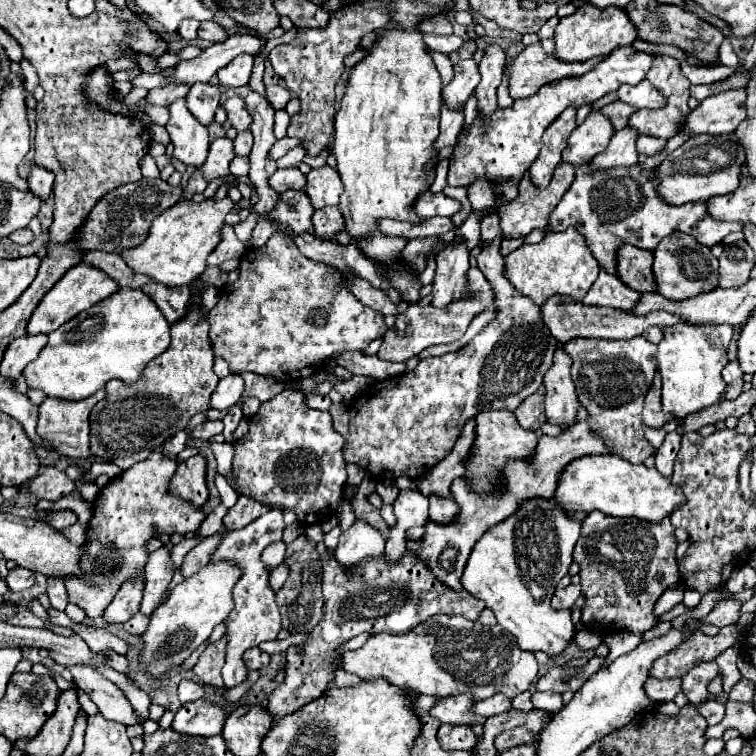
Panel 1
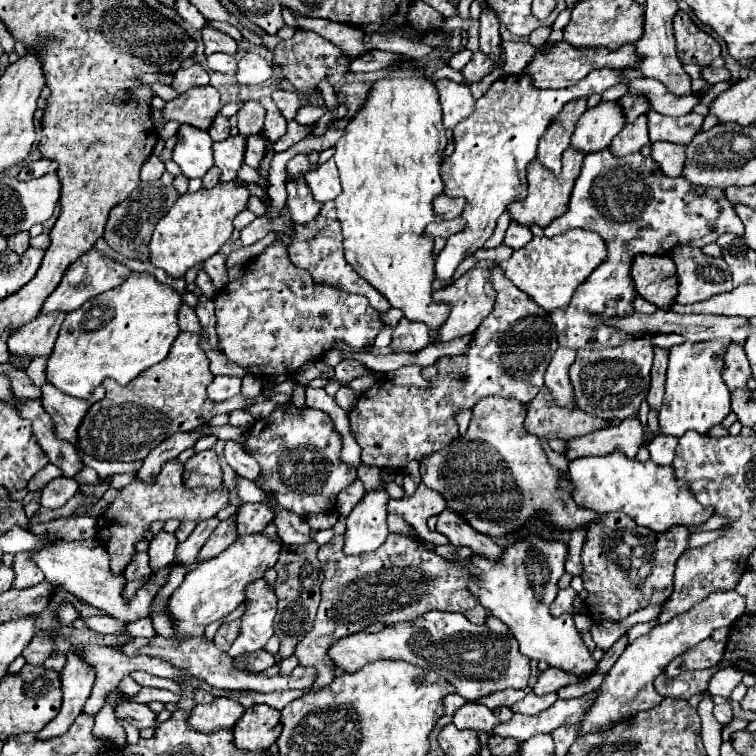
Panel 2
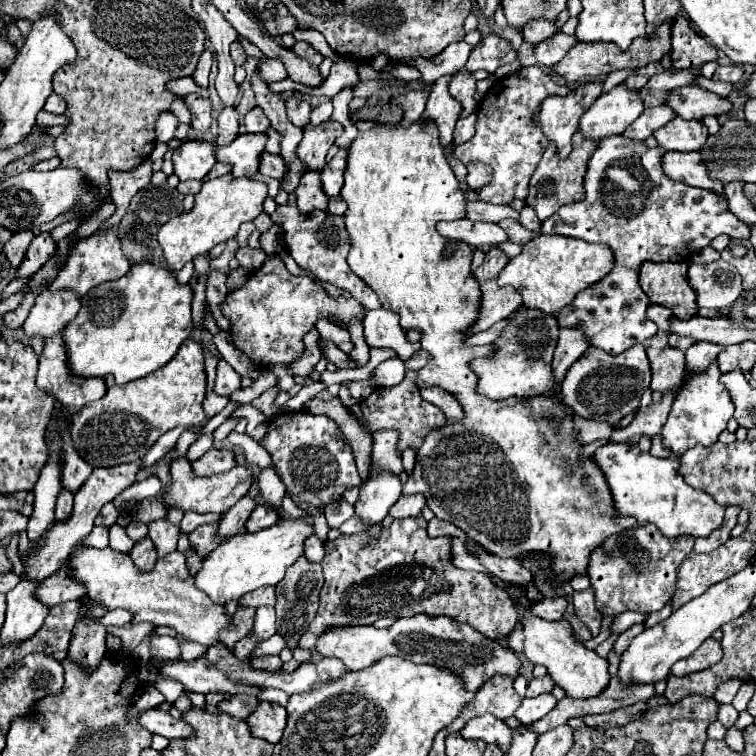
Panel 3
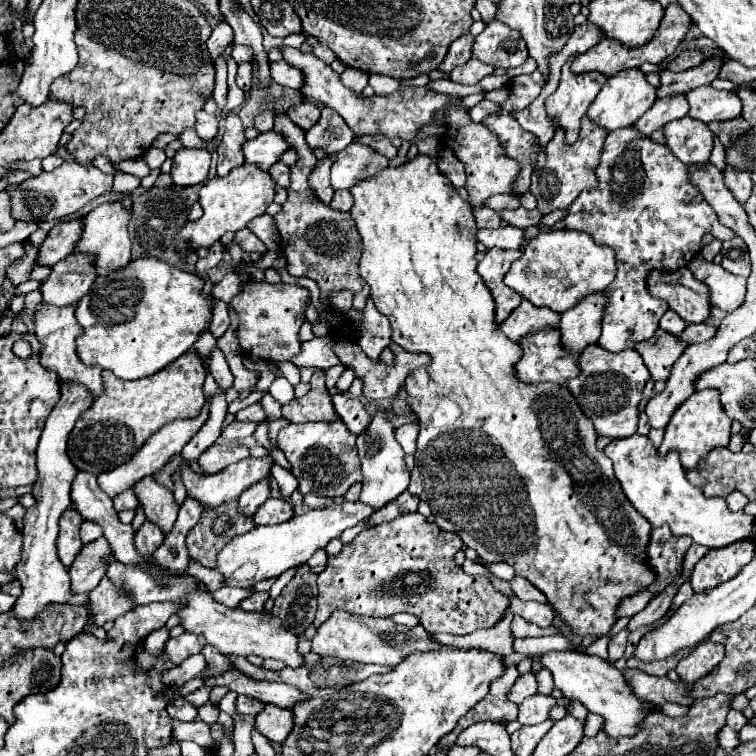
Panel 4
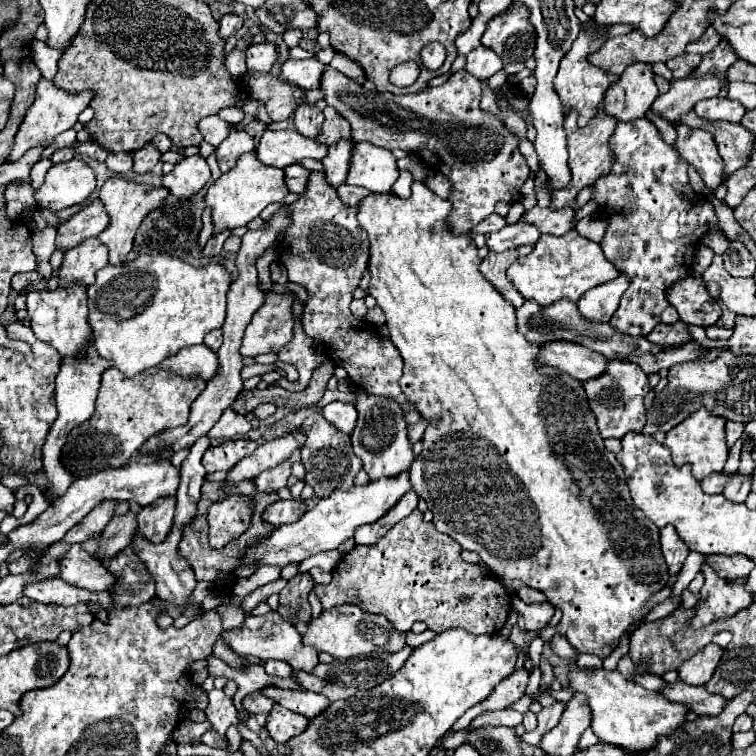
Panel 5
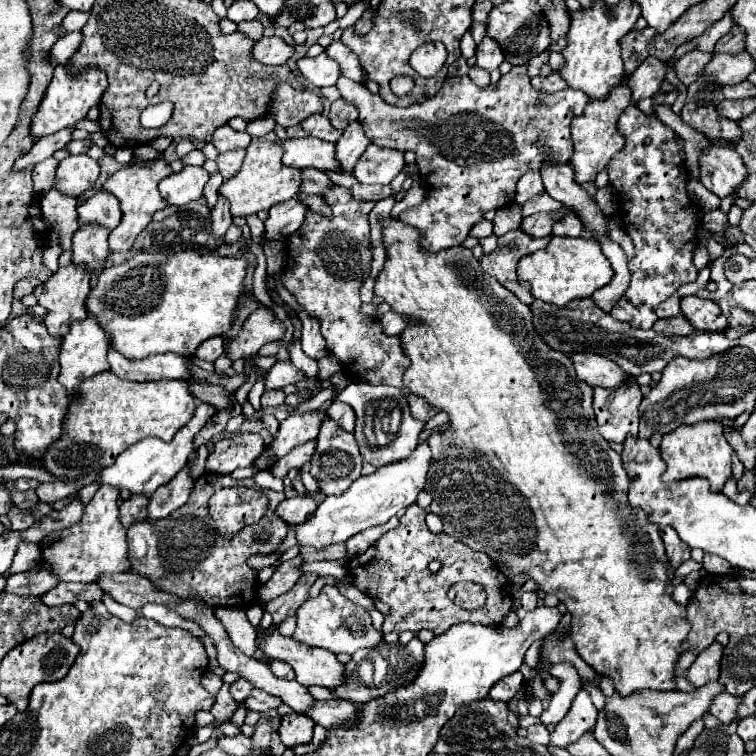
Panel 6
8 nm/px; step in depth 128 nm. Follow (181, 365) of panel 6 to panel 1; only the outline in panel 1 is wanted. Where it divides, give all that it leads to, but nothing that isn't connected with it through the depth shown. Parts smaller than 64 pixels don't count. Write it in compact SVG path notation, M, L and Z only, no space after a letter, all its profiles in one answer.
M230 374L230 376L226 376L218 382L218 388L214 390L212 400L210 400L210 408L226 410L240 400L242 392L244 392L242 376L240 374Z

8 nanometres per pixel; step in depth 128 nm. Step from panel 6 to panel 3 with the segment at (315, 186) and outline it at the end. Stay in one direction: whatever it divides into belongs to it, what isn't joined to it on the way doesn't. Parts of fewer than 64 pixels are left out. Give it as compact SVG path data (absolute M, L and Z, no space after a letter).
M264 152L264 156L260 156L258 172L264 174L264 176L272 176L272 178L282 180L282 176L284 176L284 162L282 162L280 156Z

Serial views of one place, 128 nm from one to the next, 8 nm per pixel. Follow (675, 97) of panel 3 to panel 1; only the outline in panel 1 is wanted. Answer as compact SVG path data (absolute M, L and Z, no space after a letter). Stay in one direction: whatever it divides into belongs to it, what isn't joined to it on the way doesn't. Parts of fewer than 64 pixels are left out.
M644 80L638 86L626 86L618 88L618 100L634 106L634 108L660 108L664 106L664 98L660 92L656 92L648 80Z

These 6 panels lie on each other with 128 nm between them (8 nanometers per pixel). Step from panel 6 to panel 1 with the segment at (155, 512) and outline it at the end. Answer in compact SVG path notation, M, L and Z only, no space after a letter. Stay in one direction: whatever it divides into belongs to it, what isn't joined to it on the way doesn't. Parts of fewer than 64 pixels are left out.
M128 580L120 586L118 594L114 596L114 600L110 602L110 606L104 610L102 618L106 624L124 624L126 620L130 620L138 608L140 608L140 600L142 600L142 588L144 588L144 580Z

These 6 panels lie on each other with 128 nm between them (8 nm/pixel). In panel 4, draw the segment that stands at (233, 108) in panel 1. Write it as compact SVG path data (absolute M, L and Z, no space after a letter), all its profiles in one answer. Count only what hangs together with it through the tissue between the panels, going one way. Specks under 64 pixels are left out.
M272 110L260 112L260 114L256 116L256 120L254 120L254 128L256 128L258 132L268 132L268 130L272 128L272 124L274 124L274 112L272 112Z

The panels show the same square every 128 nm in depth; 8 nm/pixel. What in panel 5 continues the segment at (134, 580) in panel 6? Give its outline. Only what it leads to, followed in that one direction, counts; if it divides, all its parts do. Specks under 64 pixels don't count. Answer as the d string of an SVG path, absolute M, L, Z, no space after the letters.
M72 544L72 548L68 548L68 556L60 560L60 578L78 588L92 588L92 592L110 590L114 584L108 568L98 560L92 560L82 544Z

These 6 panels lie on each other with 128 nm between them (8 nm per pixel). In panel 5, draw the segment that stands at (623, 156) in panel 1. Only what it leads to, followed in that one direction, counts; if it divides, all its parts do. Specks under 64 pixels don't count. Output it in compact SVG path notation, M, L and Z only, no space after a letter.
M710 74L710 76L700 76L700 78L672 80L670 90L666 94L660 94L654 100L650 110L654 114L660 114L662 118L666 118L668 122L680 120L680 116L690 112L696 102L716 96L724 80L726 80L724 74Z

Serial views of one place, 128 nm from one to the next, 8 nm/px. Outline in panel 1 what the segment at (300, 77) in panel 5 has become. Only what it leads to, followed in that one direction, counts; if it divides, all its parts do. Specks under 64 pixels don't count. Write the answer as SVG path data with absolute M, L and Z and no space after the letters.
M240 54L240 56L236 56L228 66L224 66L224 70L220 70L220 72L216 74L216 76L218 76L218 82L220 82L222 86L228 86L228 88L244 86L244 84L248 84L248 80L250 80L252 66L254 66L254 56L250 56L250 54Z

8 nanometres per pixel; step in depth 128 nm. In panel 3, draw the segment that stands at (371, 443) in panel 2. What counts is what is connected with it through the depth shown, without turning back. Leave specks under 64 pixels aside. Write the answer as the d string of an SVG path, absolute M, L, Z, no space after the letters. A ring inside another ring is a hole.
M518 308L508 316L508 324L504 328L504 334L494 342L494 356L490 358L476 358L470 362L470 368L478 376L478 390L480 394L504 400L510 396L516 398L532 398L542 396L556 388L554 376L552 376L552 354L558 340L558 322L552 314L540 312L538 308ZM408 370L404 380L396 386L390 386L390 388L388 386L378 386L368 398L360 400L360 408L362 408L362 418L360 420L370 432L398 430L398 446L396 446L398 454L402 454L406 448L418 450L430 430L442 428L446 424L444 412L440 408L436 408L434 404L426 402L420 396L412 370Z

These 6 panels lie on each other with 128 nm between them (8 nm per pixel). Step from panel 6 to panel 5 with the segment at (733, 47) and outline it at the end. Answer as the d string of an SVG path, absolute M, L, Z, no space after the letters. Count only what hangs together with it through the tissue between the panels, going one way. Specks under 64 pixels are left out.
M722 40L712 52L708 52L708 54L702 56L702 64L696 68L696 72L692 72L692 76L722 74L722 72L726 72L726 68L730 68L736 60L738 60L738 56L730 50L728 42Z

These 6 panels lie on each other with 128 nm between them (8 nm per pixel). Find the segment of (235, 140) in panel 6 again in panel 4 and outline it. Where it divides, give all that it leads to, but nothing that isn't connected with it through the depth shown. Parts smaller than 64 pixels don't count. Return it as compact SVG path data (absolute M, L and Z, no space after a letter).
M200 110L200 112L196 114L196 124L194 124L194 128L196 128L196 132L198 132L198 136L200 136L202 140L210 140L210 138L214 138L214 136L218 134L218 120L216 120L216 116L206 114L204 110Z

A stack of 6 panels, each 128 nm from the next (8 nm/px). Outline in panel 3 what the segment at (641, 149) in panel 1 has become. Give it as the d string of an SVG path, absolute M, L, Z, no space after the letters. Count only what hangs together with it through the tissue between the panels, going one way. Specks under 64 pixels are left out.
M664 152L662 164L664 164L664 174L672 180L696 188L706 188L716 194L724 194L722 184L708 178L704 158L698 152Z

